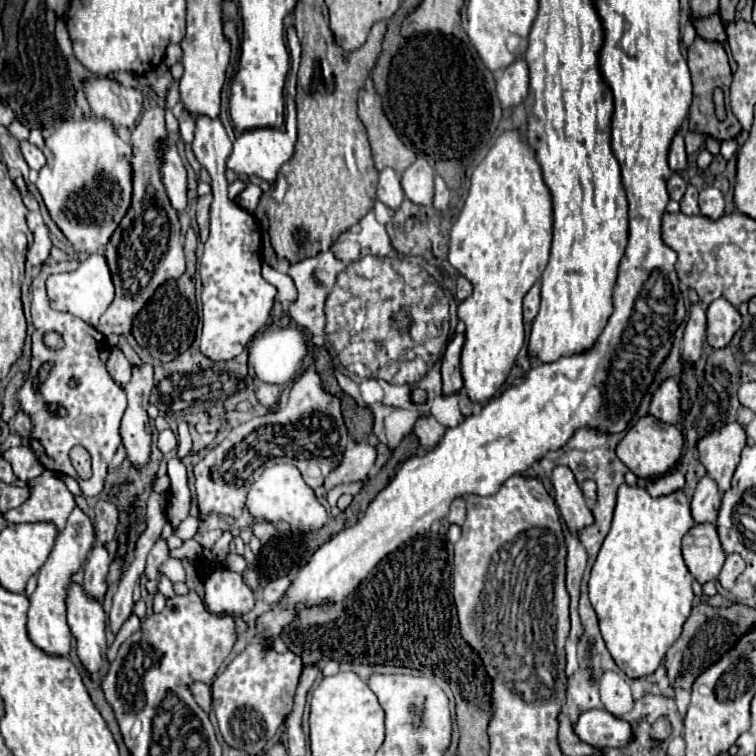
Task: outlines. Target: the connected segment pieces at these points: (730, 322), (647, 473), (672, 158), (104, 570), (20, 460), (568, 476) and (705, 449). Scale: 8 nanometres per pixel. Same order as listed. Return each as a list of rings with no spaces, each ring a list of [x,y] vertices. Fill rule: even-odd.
[[[714,300],[706,310],[706,342],[712,348],[724,348],[742,324],[742,316],[728,300]]]
[[[644,416],[626,432],[626,436],[616,448],[616,454],[638,478],[658,478],[674,470],[676,462],[682,456],[682,448],[684,448],[684,436],[676,426],[662,424],[654,416]]]
[[[682,134],[674,136],[672,146],[670,146],[670,154],[668,154],[668,162],[670,162],[670,168],[674,172],[686,170],[688,160],[686,160],[686,150],[684,150],[684,138],[682,138]]]
[[[96,544],[84,564],[84,588],[86,594],[102,600],[108,590],[108,566],[110,566],[110,556],[102,544]]]
[[[29,445],[10,448],[10,450],[4,452],[2,456],[4,456],[6,460],[10,460],[10,464],[12,464],[12,468],[14,468],[14,473],[20,478],[20,482],[30,482],[30,480],[38,478],[38,476],[44,472],[42,464],[36,460],[36,456],[34,456],[34,452],[30,450]]]
[[[554,466],[552,486],[556,506],[560,508],[560,514],[572,532],[578,532],[580,528],[594,522],[594,516],[584,502],[582,490],[568,466]]]
[[[734,422],[718,430],[718,434],[708,434],[698,442],[700,462],[706,466],[708,476],[716,480],[720,492],[730,488],[732,474],[740,462],[740,452],[746,446],[744,428]]]

